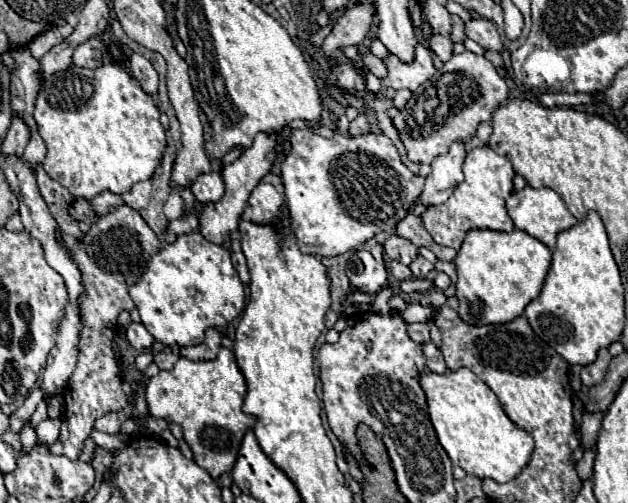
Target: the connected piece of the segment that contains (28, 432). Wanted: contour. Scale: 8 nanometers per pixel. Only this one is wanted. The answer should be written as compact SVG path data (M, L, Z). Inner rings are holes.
M26 421L26 425L24 425L24 429L20 431L20 441L22 441L22 451L24 453L28 453L36 443L38 443L38 439L36 439L36 433L34 433L34 427Z

